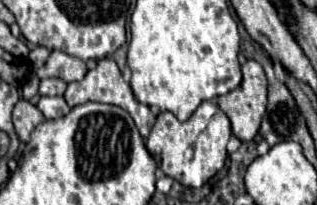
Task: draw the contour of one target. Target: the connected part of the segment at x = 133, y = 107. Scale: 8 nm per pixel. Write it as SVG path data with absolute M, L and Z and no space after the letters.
M109 57L97 61L97 67L91 69L91 71L87 71L87 75L85 75L81 81L69 83L69 85L67 85L67 91L65 91L65 99L67 99L67 105L69 105L69 107L75 107L75 105L81 105L81 103L87 103L87 101L117 105L117 107L125 109L125 111L133 117L133 121L135 121L141 137L147 137L147 135L151 133L153 123L155 123L155 117L153 117L153 113L149 111L149 107L147 107L147 105L141 105L141 103L133 97L133 91L131 91L129 83L125 83L125 79L123 79L117 63L115 63L113 59L109 59Z

